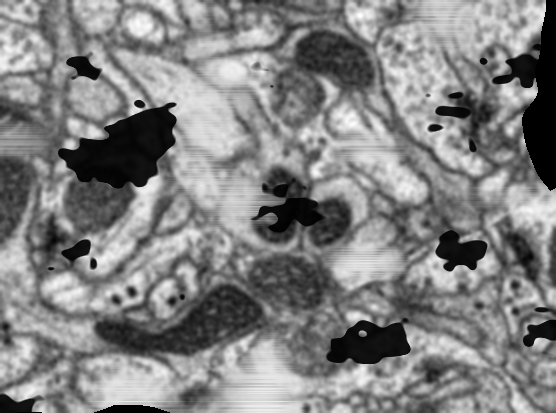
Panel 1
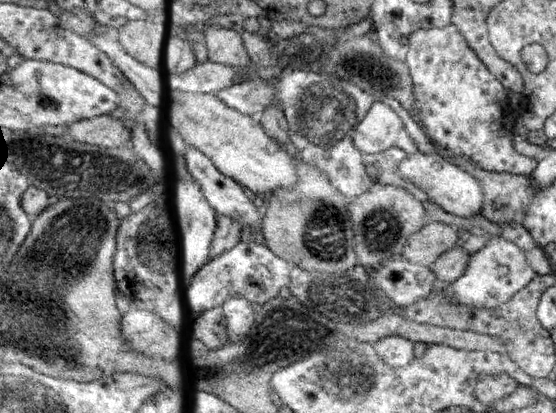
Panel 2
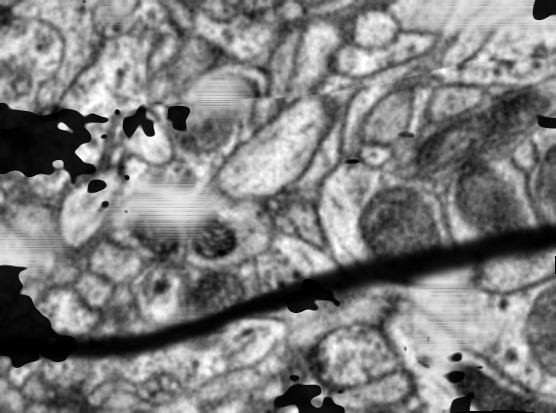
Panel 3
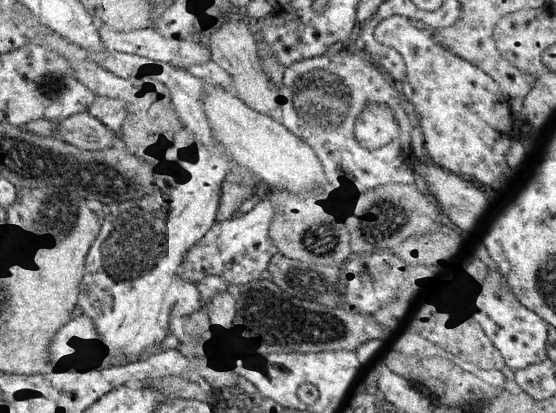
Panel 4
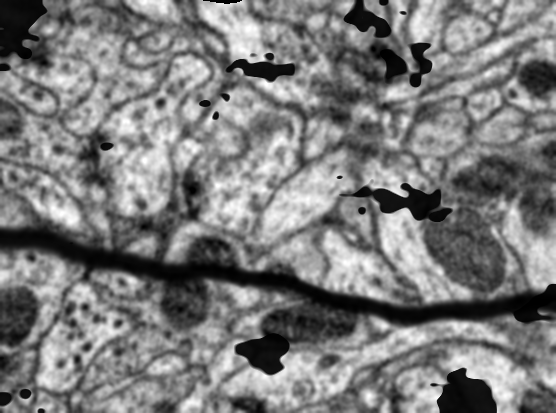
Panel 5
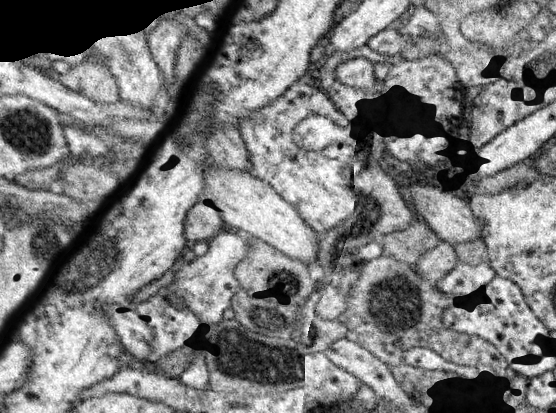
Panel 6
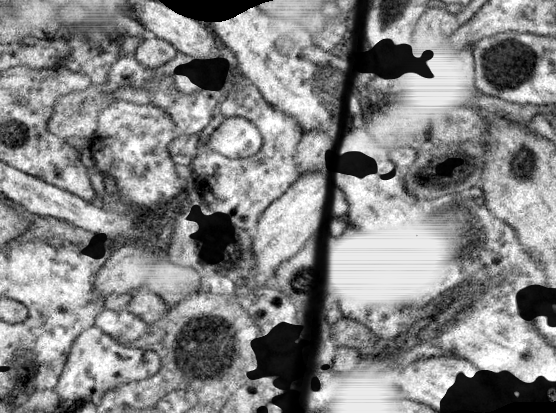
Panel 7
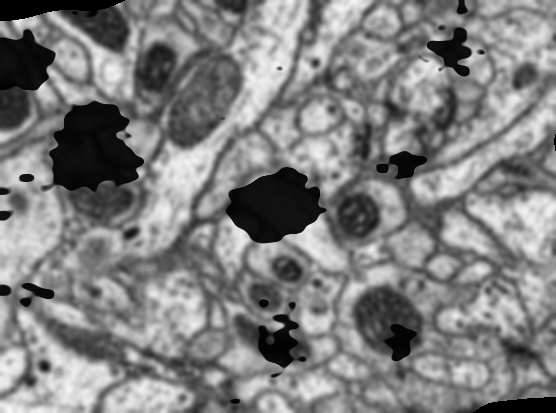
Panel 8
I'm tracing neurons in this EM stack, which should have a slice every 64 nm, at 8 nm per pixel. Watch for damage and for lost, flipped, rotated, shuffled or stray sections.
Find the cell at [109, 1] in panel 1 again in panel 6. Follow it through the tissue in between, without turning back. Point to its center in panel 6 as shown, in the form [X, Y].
[95, 81]

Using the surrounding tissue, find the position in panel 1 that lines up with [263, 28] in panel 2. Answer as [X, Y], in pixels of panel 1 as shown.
[233, 3]

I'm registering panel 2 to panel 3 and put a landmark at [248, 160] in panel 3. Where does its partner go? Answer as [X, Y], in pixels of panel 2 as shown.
[273, 153]

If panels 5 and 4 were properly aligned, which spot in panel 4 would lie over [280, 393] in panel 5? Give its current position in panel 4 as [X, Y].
[332, 397]

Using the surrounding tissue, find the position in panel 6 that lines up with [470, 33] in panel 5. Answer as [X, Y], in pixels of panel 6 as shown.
[89, 81]

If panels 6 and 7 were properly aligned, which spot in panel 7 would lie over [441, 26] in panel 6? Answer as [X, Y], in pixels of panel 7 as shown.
[109, 75]

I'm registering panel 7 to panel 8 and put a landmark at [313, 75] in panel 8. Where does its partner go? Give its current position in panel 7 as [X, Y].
[237, 95]

